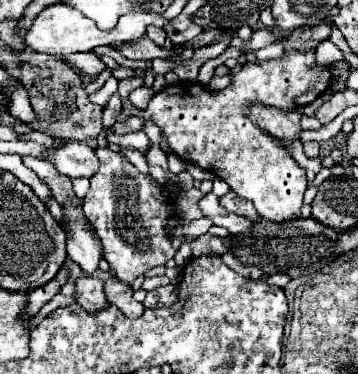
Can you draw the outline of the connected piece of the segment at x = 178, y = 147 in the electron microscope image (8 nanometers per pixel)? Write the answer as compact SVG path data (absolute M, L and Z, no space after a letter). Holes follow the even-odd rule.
M321 21L315 27L295 29L287 41L283 41L287 55L279 61L265 63L245 63L243 69L233 75L231 85L221 91L211 91L201 83L181 81L159 91L147 105L147 109L138 110L133 105L122 105L117 122L126 120L130 115L151 119L161 127L169 149L183 161L193 163L201 169L213 171L219 179L223 179L231 191L239 197L253 201L257 213L271 221L285 221L301 215L303 193L307 189L305 171L295 163L295 159L287 153L281 139L265 133L255 125L247 109L249 105L261 103L265 107L277 107L285 111L301 109L315 101L331 81L331 67L321 67L315 63L315 51L295 53L303 43L311 49L319 45L319 41L331 35L331 25ZM227 133L227 143L221 135Z

